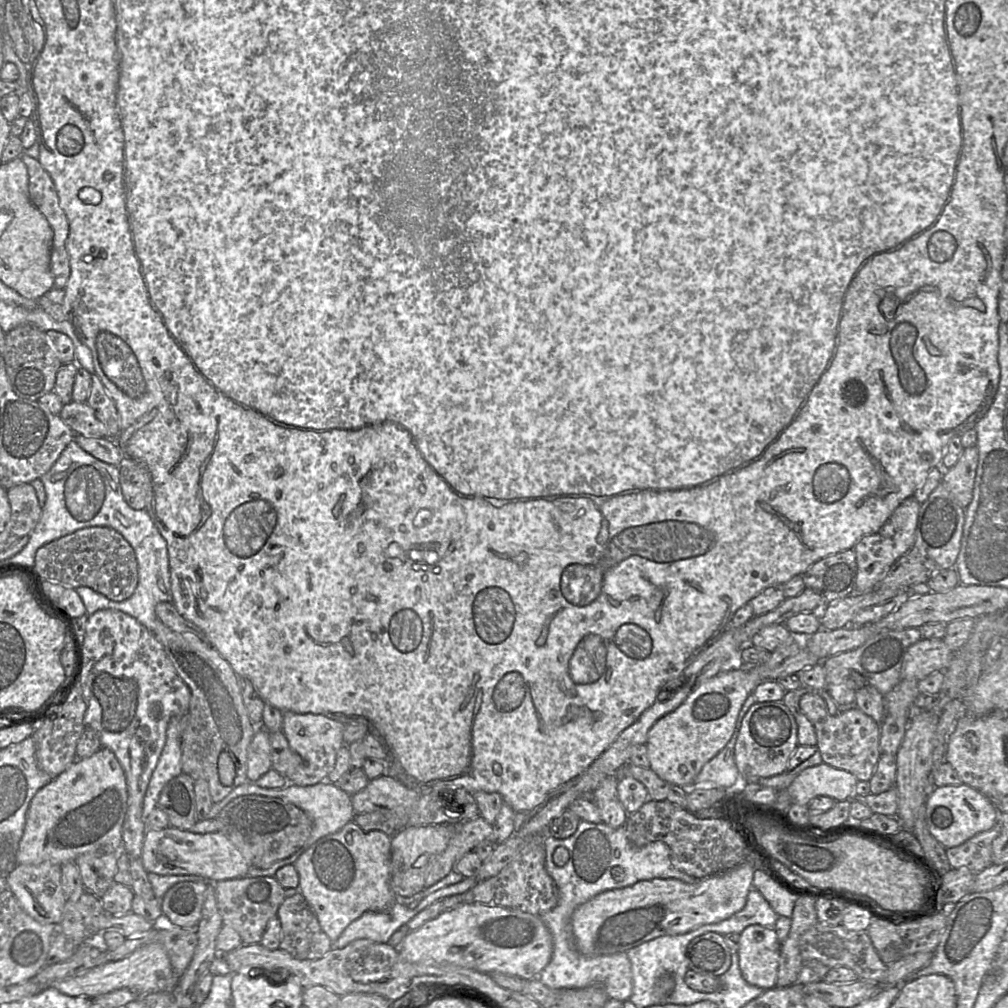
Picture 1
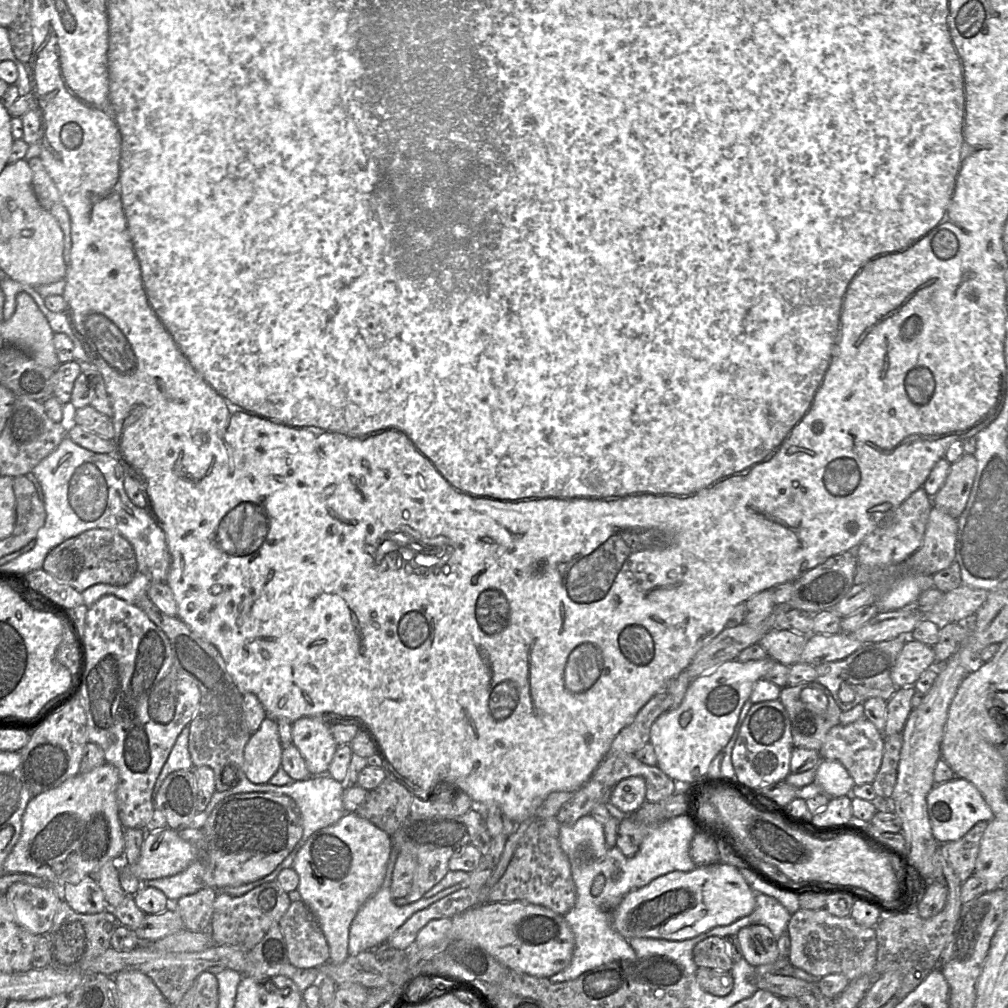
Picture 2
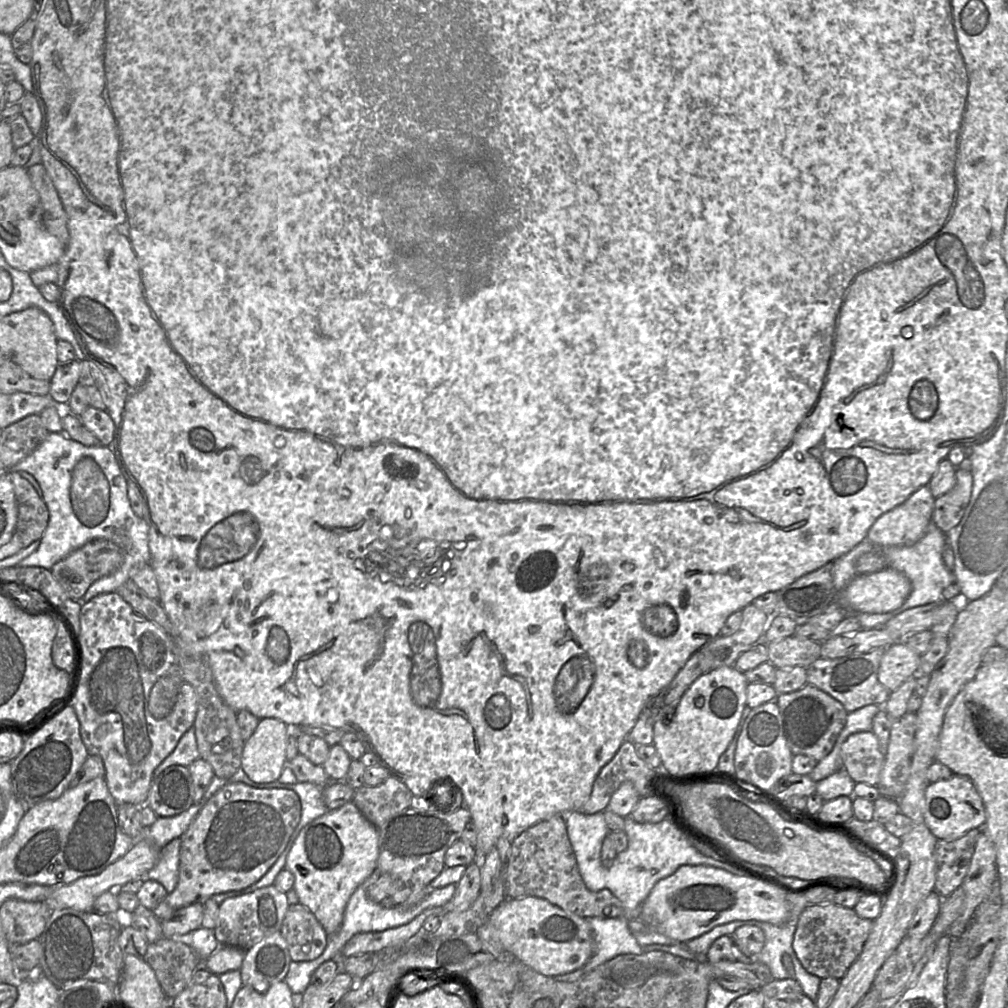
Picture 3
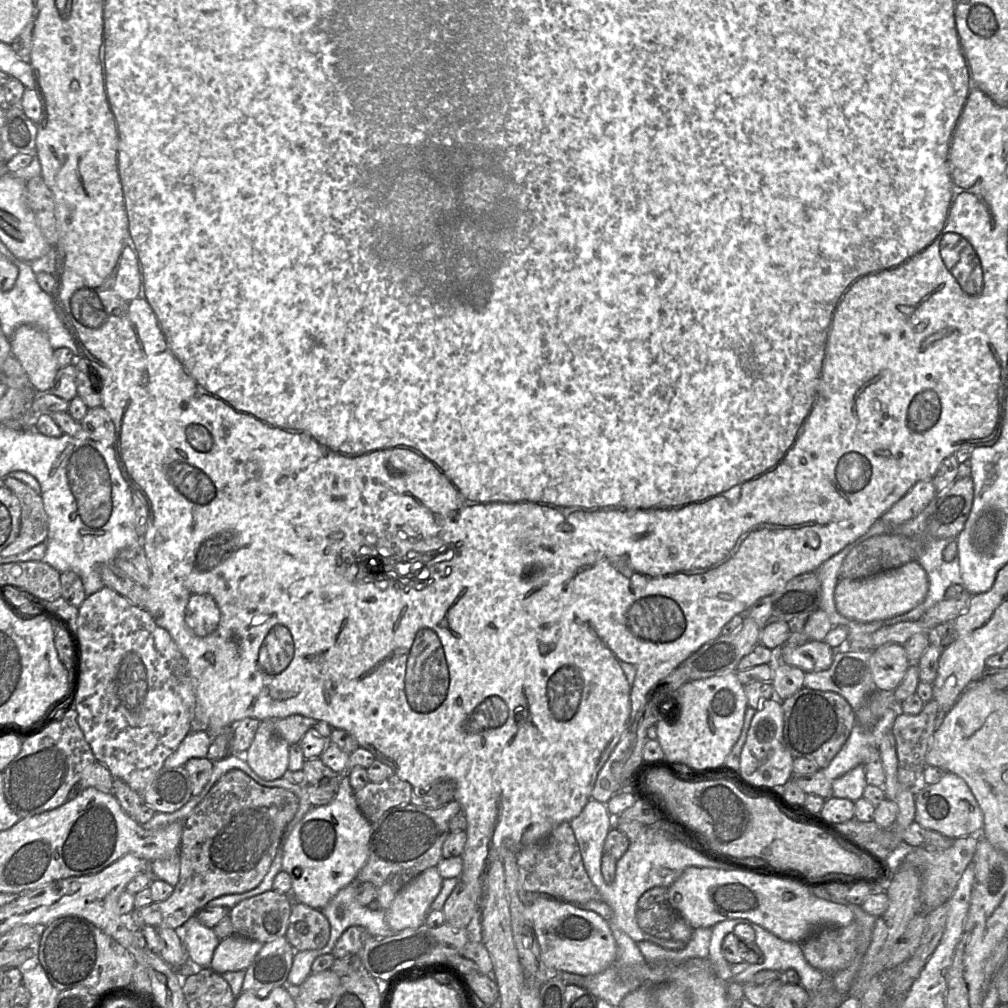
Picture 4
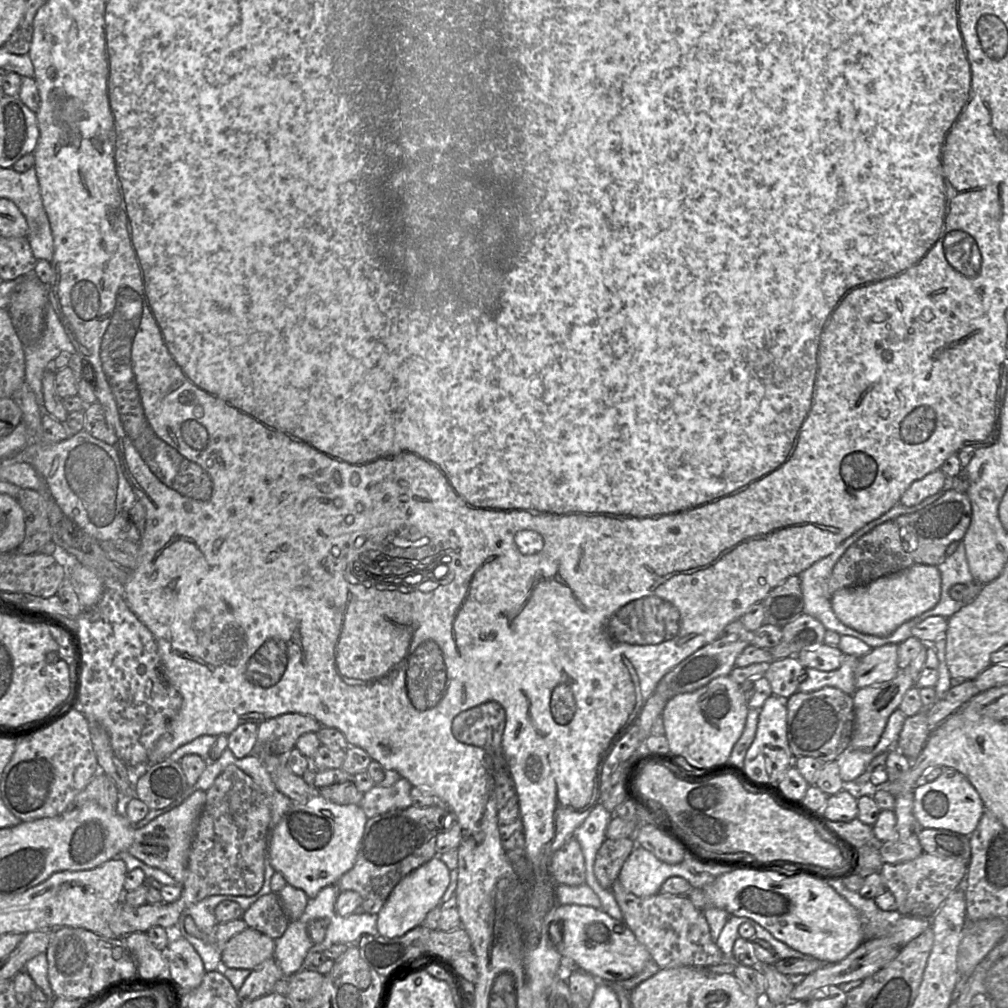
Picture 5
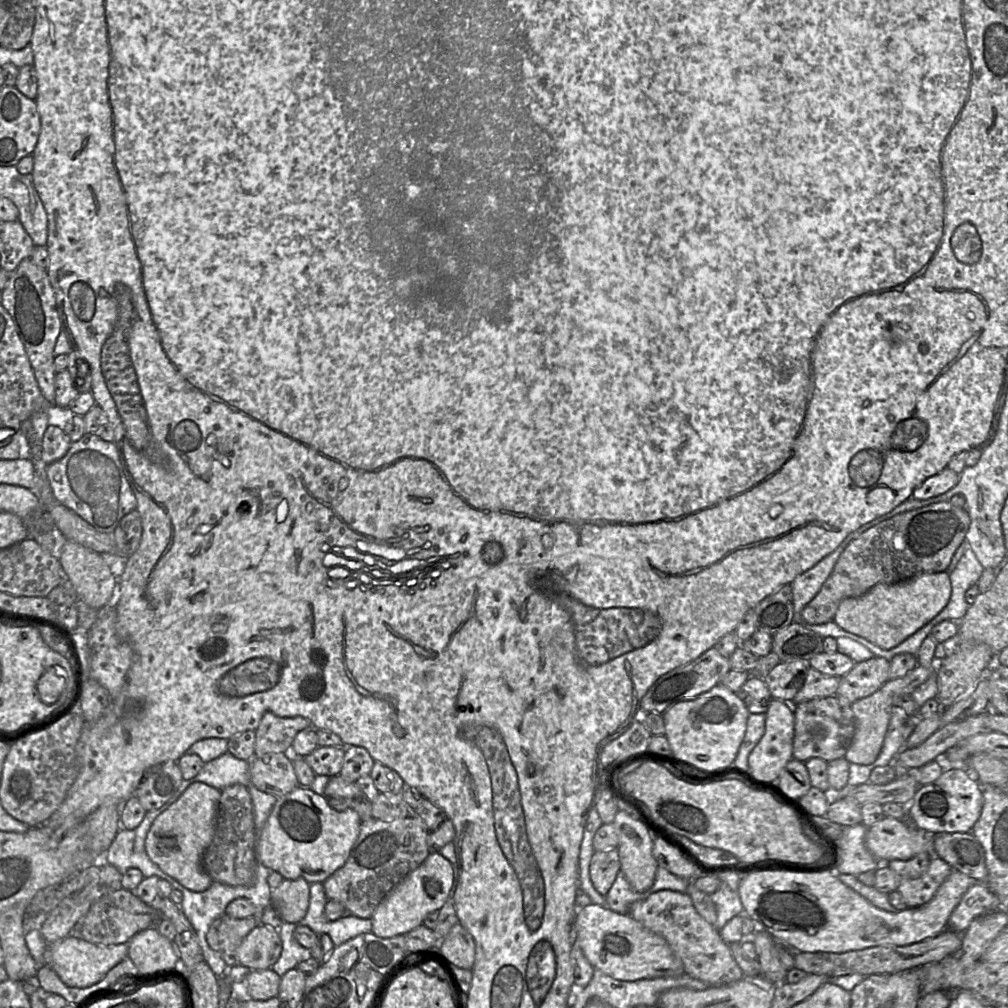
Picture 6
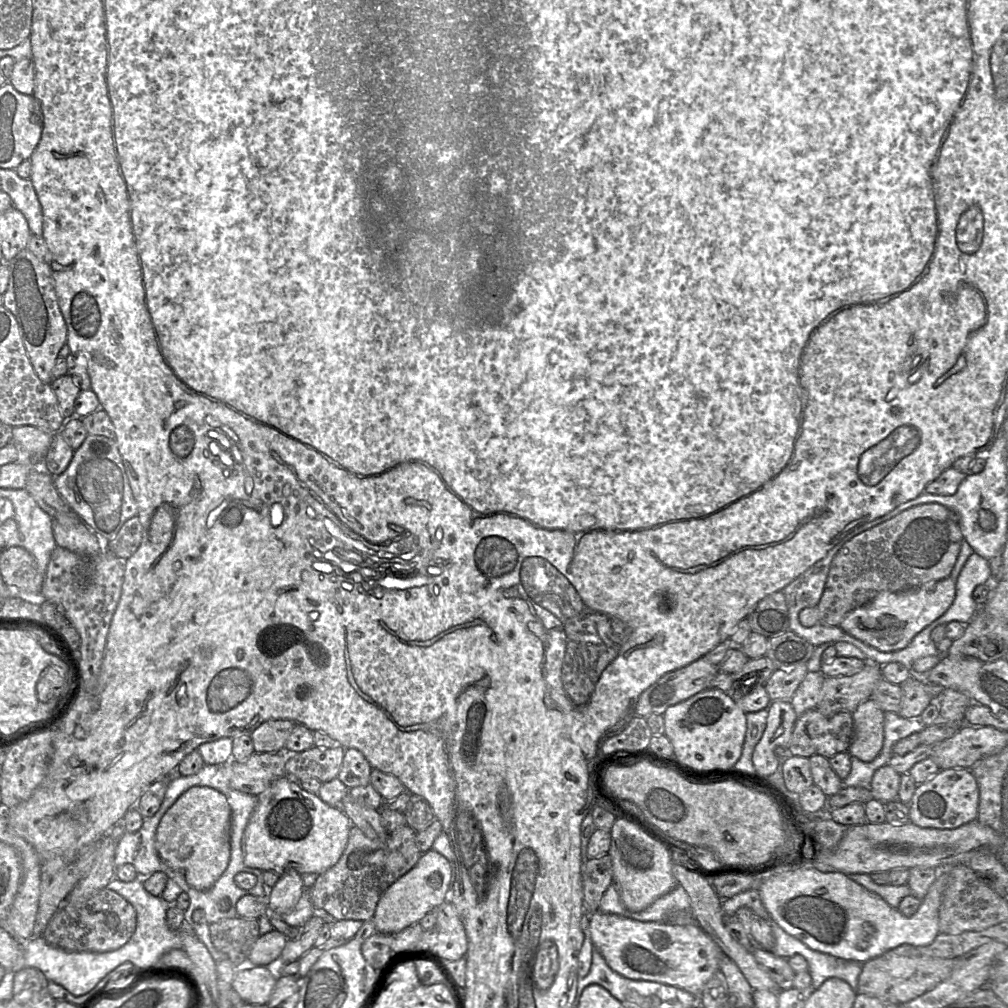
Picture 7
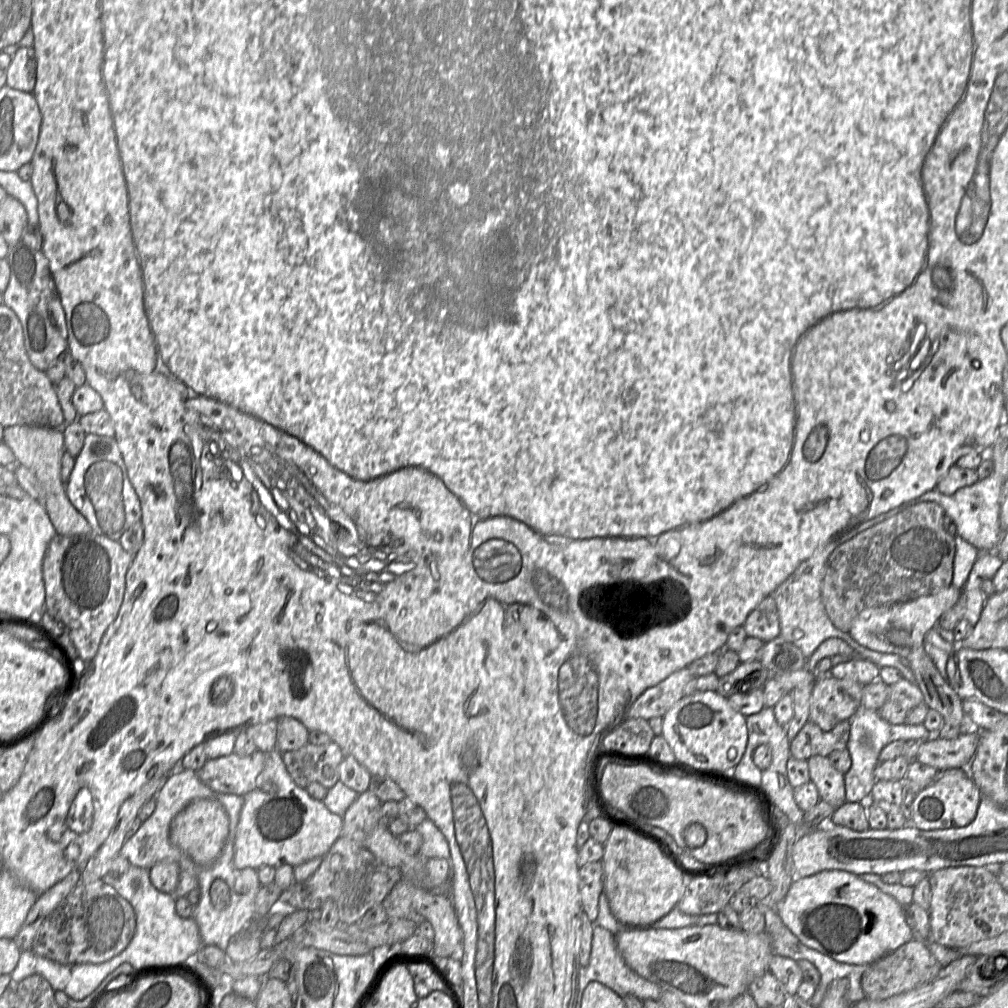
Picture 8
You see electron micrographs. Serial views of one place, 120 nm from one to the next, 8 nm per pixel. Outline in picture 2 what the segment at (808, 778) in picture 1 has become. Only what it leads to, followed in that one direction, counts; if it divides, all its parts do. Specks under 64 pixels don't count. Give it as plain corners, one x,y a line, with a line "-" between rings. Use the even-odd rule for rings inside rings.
822,759
815,768
813,783
819,785
830,798
850,795
854,780
838,761

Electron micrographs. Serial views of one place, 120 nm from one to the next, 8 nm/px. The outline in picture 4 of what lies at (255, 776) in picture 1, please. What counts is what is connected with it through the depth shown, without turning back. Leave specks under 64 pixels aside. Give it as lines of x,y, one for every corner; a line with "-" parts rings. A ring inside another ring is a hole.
275,720
260,722
255,737
243,758
265,780
276,780
288,771
289,744
275,733

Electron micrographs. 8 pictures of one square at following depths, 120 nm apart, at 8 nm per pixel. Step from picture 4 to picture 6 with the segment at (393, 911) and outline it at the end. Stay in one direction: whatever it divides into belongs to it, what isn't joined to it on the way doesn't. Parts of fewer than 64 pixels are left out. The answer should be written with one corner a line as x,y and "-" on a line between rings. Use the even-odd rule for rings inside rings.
440,852
430,853
424,862
404,877
377,906
372,921
372,933
380,938
405,935
423,924
433,911
447,902
453,883
453,866

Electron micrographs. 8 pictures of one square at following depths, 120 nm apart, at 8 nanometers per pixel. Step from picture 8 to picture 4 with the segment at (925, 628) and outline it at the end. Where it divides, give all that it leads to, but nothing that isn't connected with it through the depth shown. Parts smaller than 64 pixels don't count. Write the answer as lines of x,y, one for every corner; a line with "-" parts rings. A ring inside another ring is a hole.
911,561
864,579
839,579
834,600
836,609
842,616
859,622
872,622
892,618
912,610
924,601
927,591
926,571
917,561

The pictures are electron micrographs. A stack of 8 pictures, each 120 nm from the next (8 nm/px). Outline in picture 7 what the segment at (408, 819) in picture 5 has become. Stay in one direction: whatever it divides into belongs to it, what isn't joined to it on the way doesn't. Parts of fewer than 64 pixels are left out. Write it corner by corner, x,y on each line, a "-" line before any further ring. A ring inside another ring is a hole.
405,824
388,832
386,842
375,841
352,826
348,843
338,862
320,874
309,890
315,910
324,910
334,920
360,920
373,918
378,901
396,880
412,869
423,854
416,844
416,831

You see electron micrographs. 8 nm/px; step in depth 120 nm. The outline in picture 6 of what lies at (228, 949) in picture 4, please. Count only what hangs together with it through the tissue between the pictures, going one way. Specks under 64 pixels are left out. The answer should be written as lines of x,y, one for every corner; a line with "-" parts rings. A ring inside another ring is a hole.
259,924
238,947
237,959
240,965
251,970
266,970
277,962
281,952
278,930

